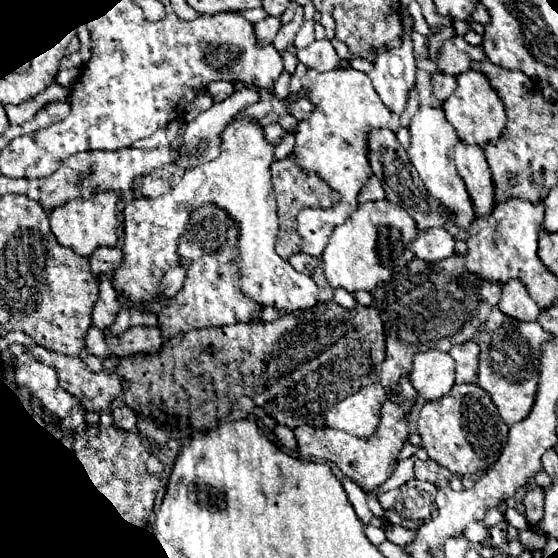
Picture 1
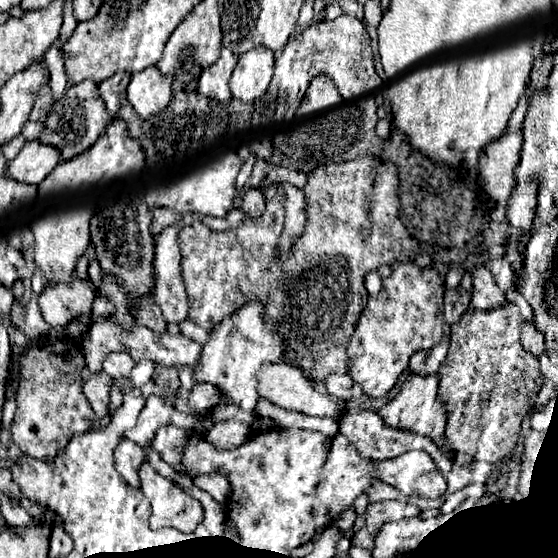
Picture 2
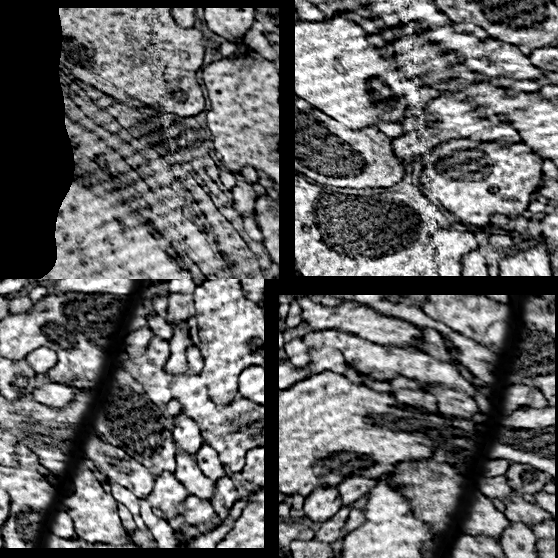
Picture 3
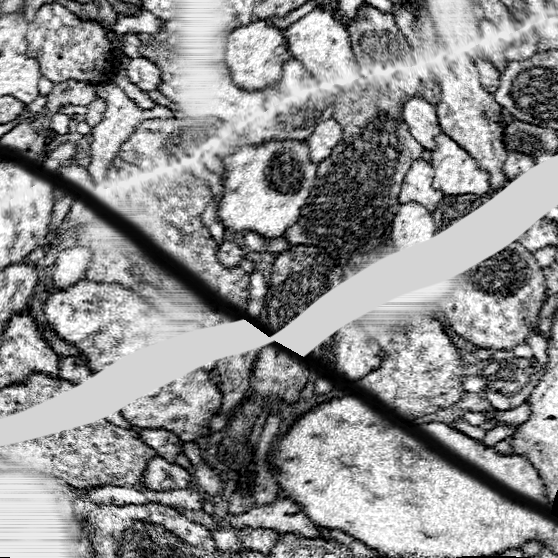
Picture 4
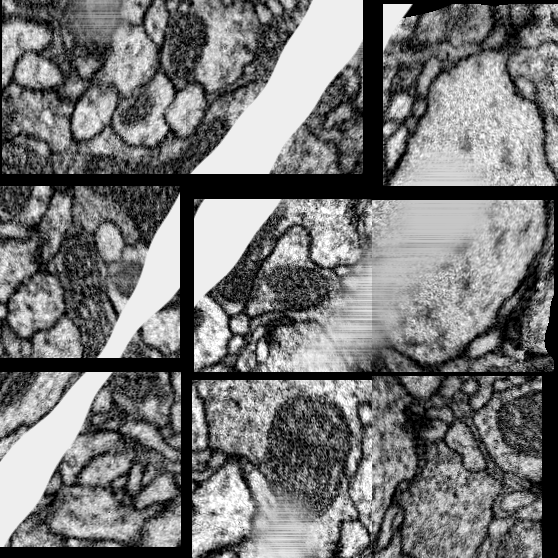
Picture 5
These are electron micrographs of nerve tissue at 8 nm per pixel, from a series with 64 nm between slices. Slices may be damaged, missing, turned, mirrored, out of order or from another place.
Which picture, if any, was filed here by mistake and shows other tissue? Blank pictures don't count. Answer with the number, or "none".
3

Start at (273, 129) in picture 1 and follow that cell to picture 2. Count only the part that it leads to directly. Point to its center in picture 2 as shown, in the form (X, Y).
(194, 332)

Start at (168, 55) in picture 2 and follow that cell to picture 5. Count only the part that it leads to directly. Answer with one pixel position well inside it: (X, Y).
(134, 61)

